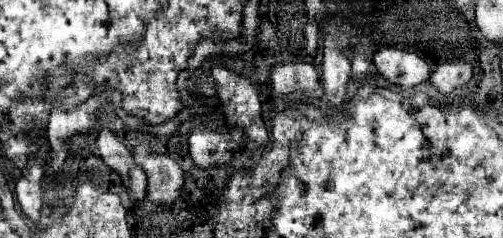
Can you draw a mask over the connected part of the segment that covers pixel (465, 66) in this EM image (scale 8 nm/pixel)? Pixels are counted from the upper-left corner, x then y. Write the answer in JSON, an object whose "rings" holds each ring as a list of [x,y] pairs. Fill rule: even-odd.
{"rings":[[[447,61],[441,63],[431,75],[431,83],[441,93],[451,93],[455,87],[465,85],[473,75],[473,65],[469,61]]]}

